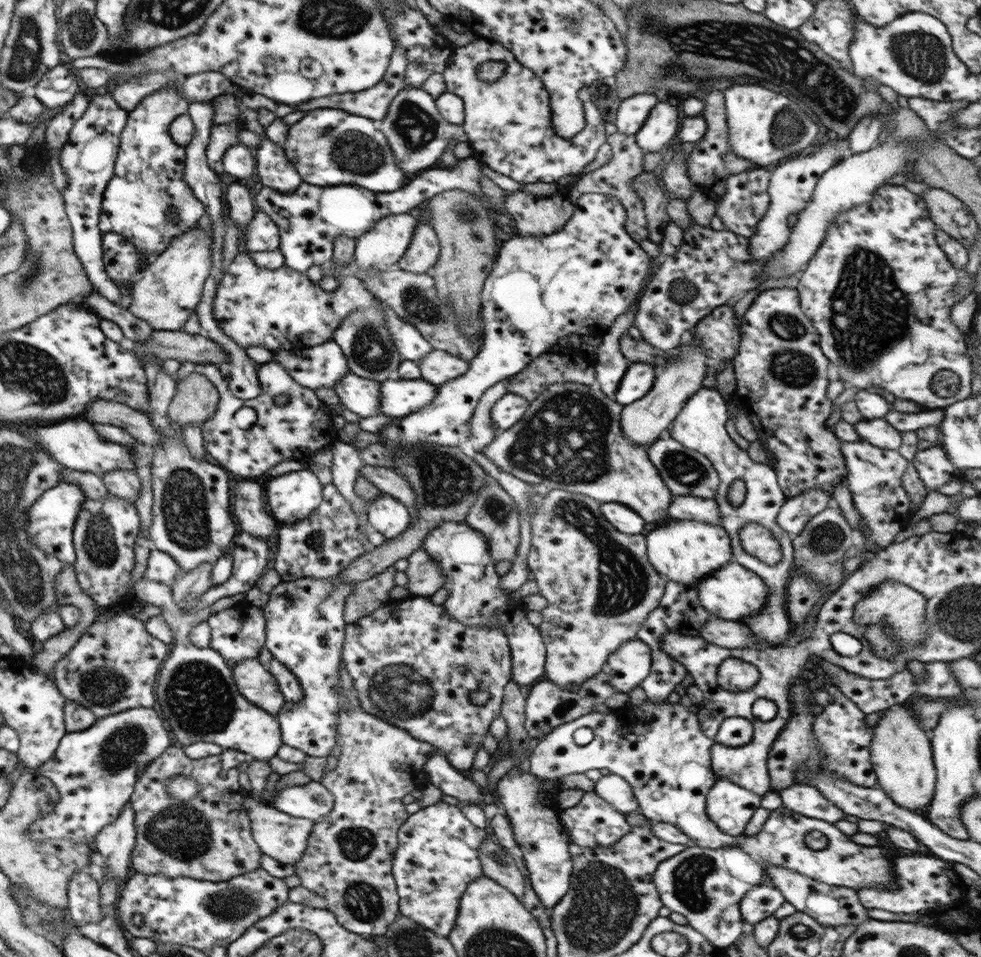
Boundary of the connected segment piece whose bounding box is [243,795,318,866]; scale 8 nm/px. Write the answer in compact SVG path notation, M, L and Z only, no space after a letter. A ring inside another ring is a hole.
M250 795L244 797L243 805L247 807L248 814L251 815L252 830L255 832L256 843L264 855L274 858L274 861L282 864L296 865L304 850L308 845L309 836L312 833L312 827L318 820L308 820L306 818L296 818L280 812L270 804L257 801Z

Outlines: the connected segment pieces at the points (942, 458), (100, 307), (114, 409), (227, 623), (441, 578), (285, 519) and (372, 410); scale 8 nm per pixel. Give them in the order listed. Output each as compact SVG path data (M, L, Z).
M938 443L919 450L912 460L919 477L927 489L937 490L954 478L963 479L964 474L952 464L944 448Z
M96 291L83 298L85 306L100 315L102 320L110 320L113 324L118 325L123 335L133 342L148 340L155 331L148 322L136 318L129 309L113 303Z
M96 399L82 417L92 424L99 423L111 427L122 428L126 433L132 435L138 443L146 446L161 444L164 436L152 428L152 422L148 414L136 411L132 408L115 401L102 401Z
M243 603L212 613L206 622L211 628L210 648L219 651L224 658L240 662L259 656L264 646L264 624L267 624L262 608Z
M426 549L414 551L407 560L409 565L405 573L408 577L406 589L409 596L431 597L445 586L445 574L441 564Z
M310 469L272 478L264 486L269 514L280 524L295 523L311 516L322 503L323 485Z
M350 372L346 377L340 378L333 389L346 409L362 418L367 418L379 414L379 386L378 382Z

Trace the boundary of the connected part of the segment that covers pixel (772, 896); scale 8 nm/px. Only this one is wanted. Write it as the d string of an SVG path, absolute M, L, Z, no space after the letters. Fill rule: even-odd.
M772 884L762 885L744 894L744 899L740 902L740 913L744 921L755 925L773 916L784 902L787 901L776 887Z

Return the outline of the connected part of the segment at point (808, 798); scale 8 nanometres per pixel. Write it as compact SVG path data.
M792 785L778 792L783 805L788 810L803 814L808 818L817 818L830 824L844 820L847 814L830 802L815 786Z

